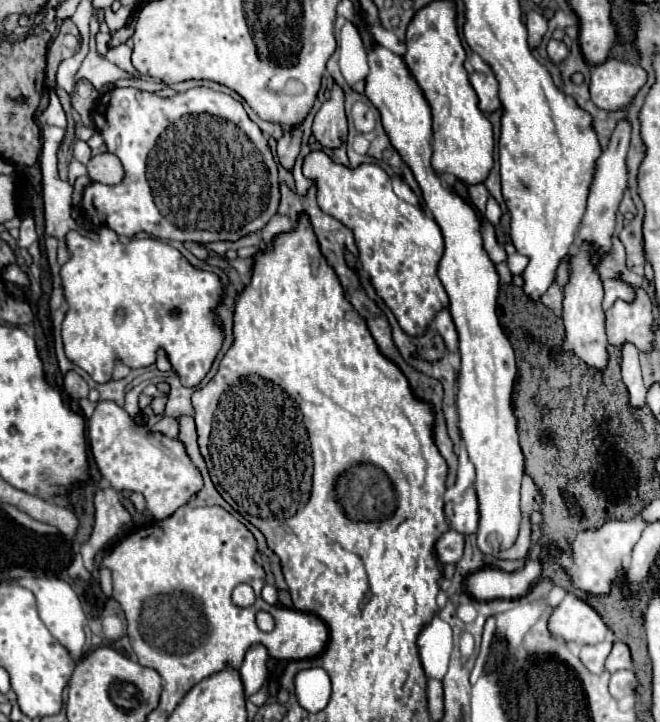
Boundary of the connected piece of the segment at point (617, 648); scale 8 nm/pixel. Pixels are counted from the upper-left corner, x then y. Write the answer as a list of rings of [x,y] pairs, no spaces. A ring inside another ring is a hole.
[[[616,640],[614,646],[612,646],[612,652],[606,658],[606,670],[612,674],[612,672],[618,672],[618,670],[630,670],[630,668],[632,668],[630,648],[624,642]]]

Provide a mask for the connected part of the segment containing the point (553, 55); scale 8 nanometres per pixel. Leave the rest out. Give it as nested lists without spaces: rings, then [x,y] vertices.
[[[550,40],[548,42],[548,46],[546,46],[546,52],[548,52],[548,58],[552,60],[552,62],[562,62],[564,58],[568,58],[568,48],[566,48],[566,44],[564,42],[560,42],[560,40]]]

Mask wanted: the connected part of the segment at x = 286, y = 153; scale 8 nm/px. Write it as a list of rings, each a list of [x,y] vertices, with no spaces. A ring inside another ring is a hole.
[[[298,128],[284,130],[284,136],[278,140],[278,146],[276,146],[276,156],[278,156],[278,162],[286,170],[294,168],[294,162],[296,162],[298,154],[300,154],[300,146],[302,146],[300,130]]]

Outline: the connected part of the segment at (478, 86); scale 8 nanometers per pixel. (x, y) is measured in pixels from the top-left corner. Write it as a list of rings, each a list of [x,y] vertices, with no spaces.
[[[474,72],[470,76],[470,84],[474,88],[474,92],[480,98],[480,110],[490,114],[494,110],[500,108],[500,100],[498,100],[498,82],[494,78],[492,72]]]

